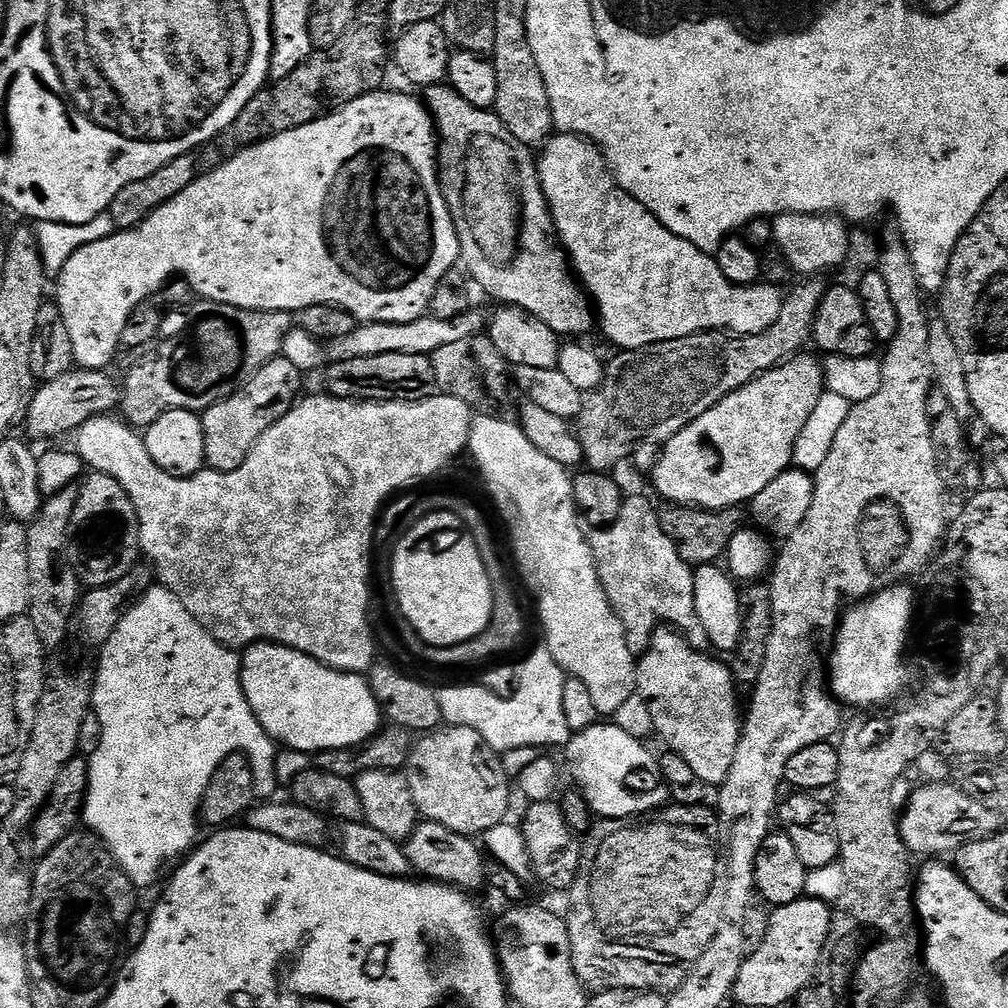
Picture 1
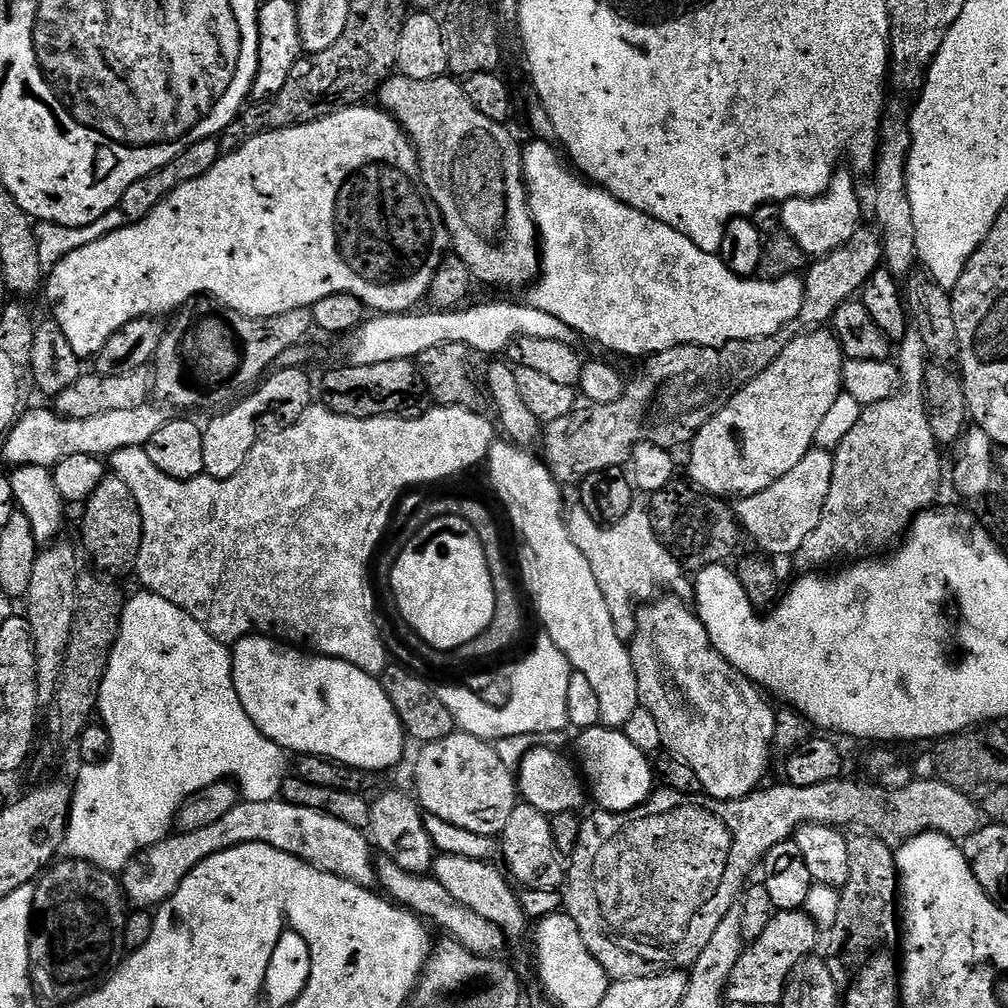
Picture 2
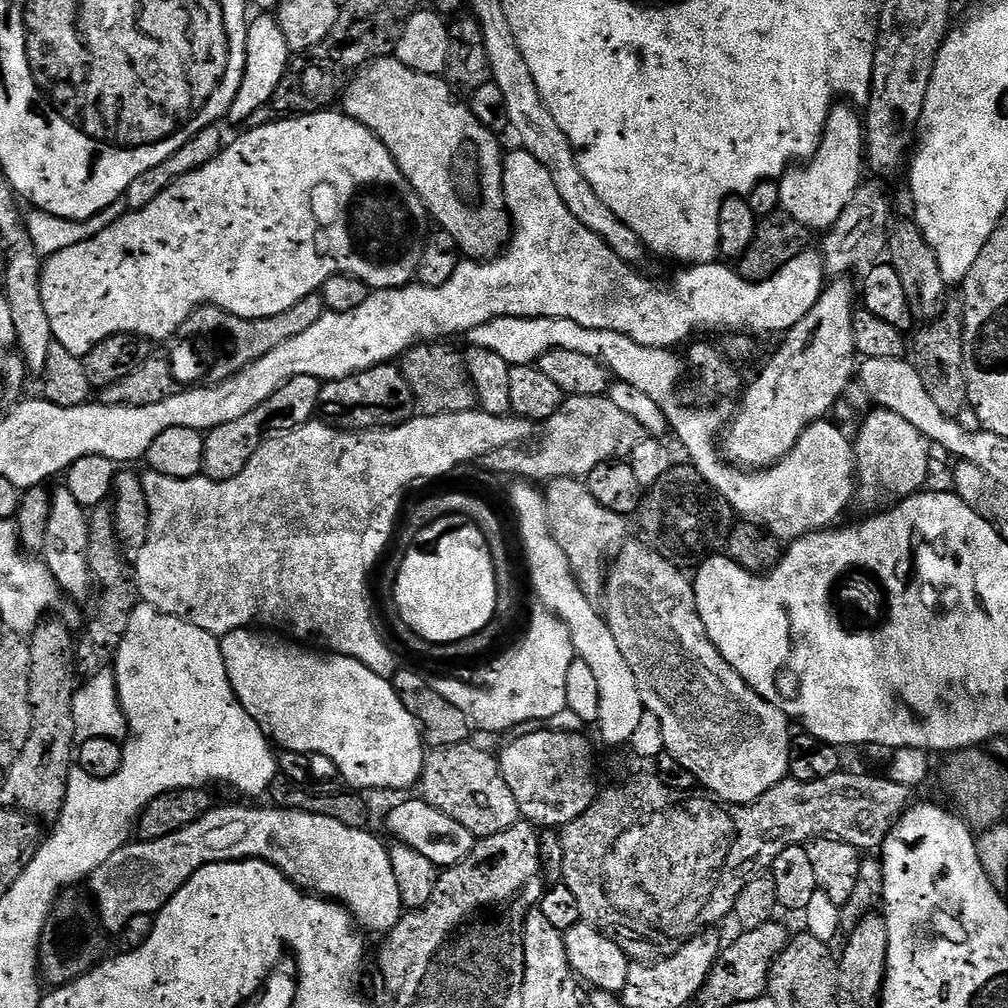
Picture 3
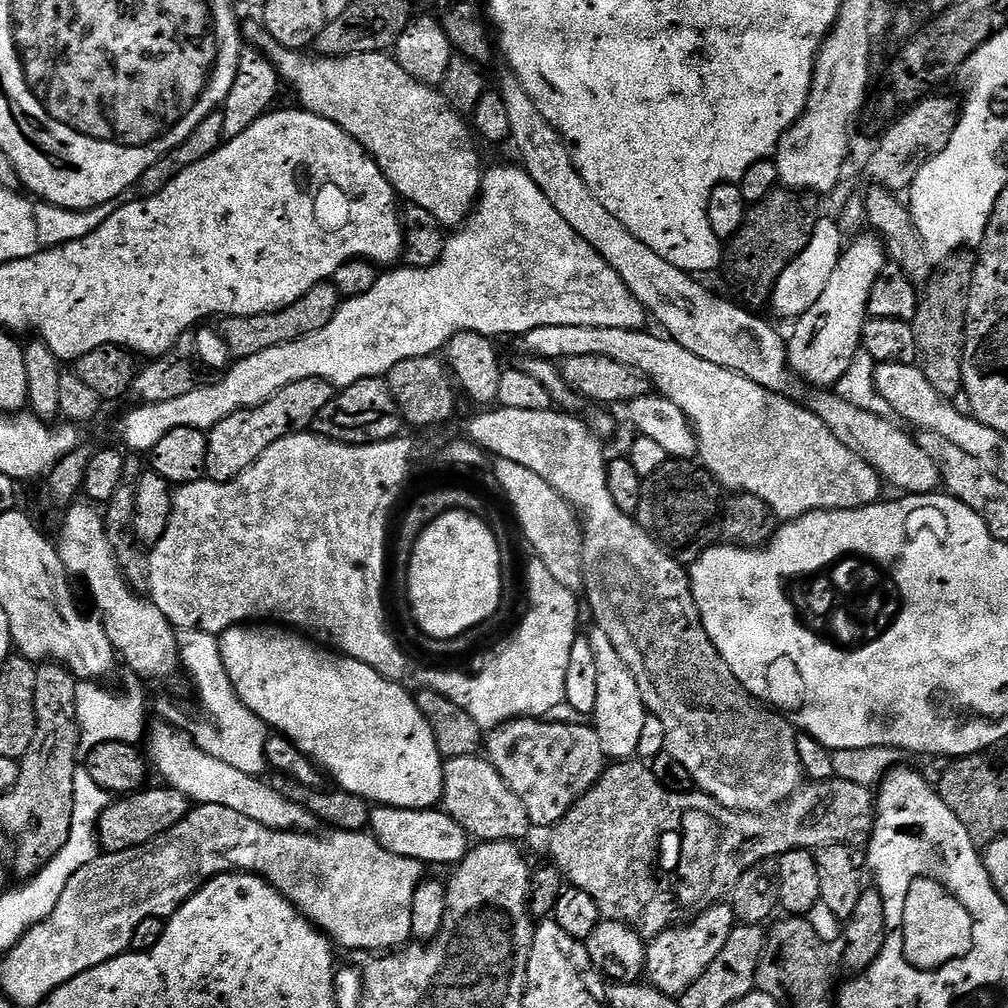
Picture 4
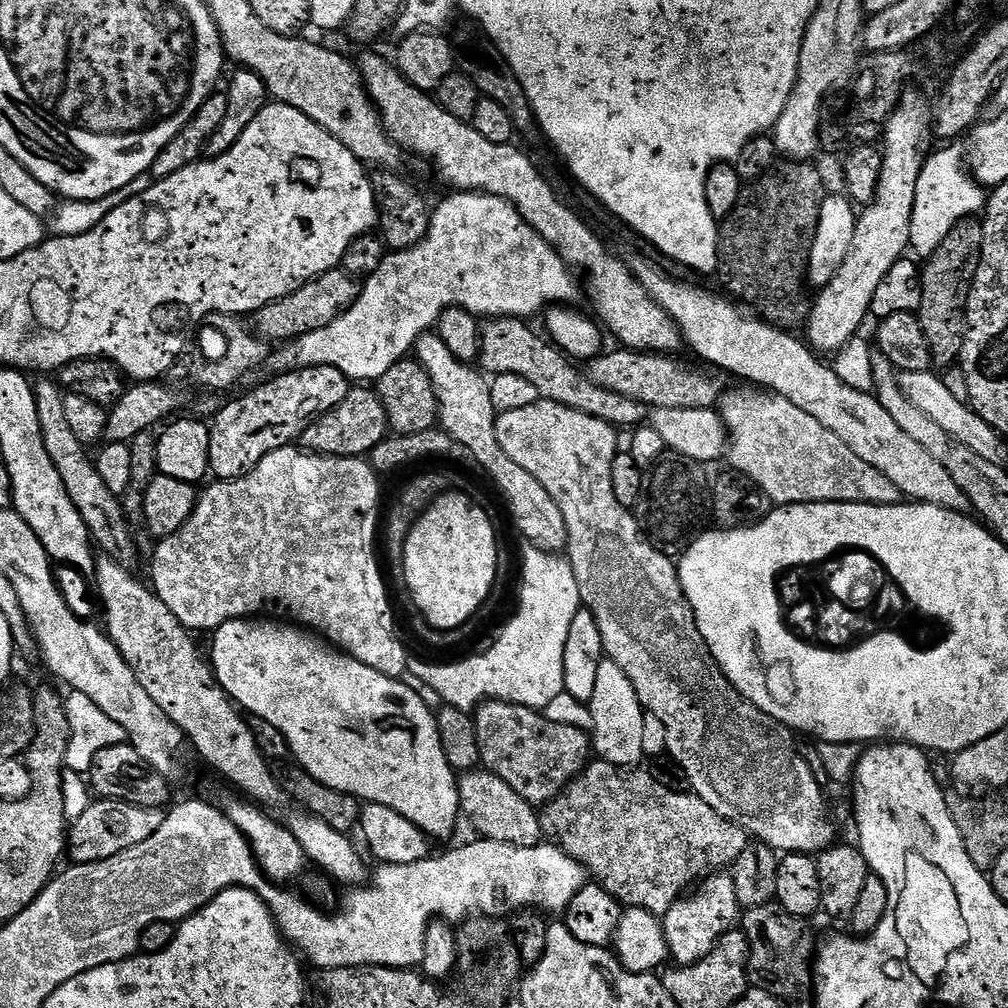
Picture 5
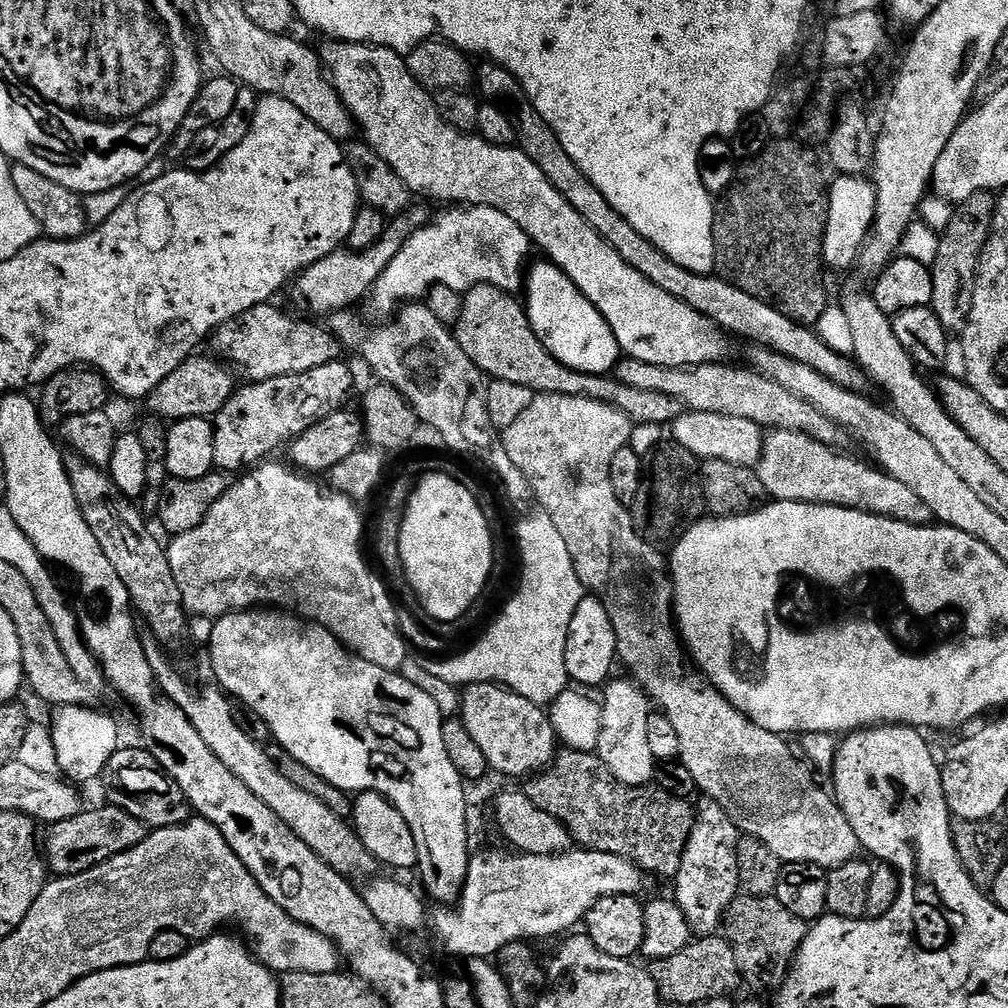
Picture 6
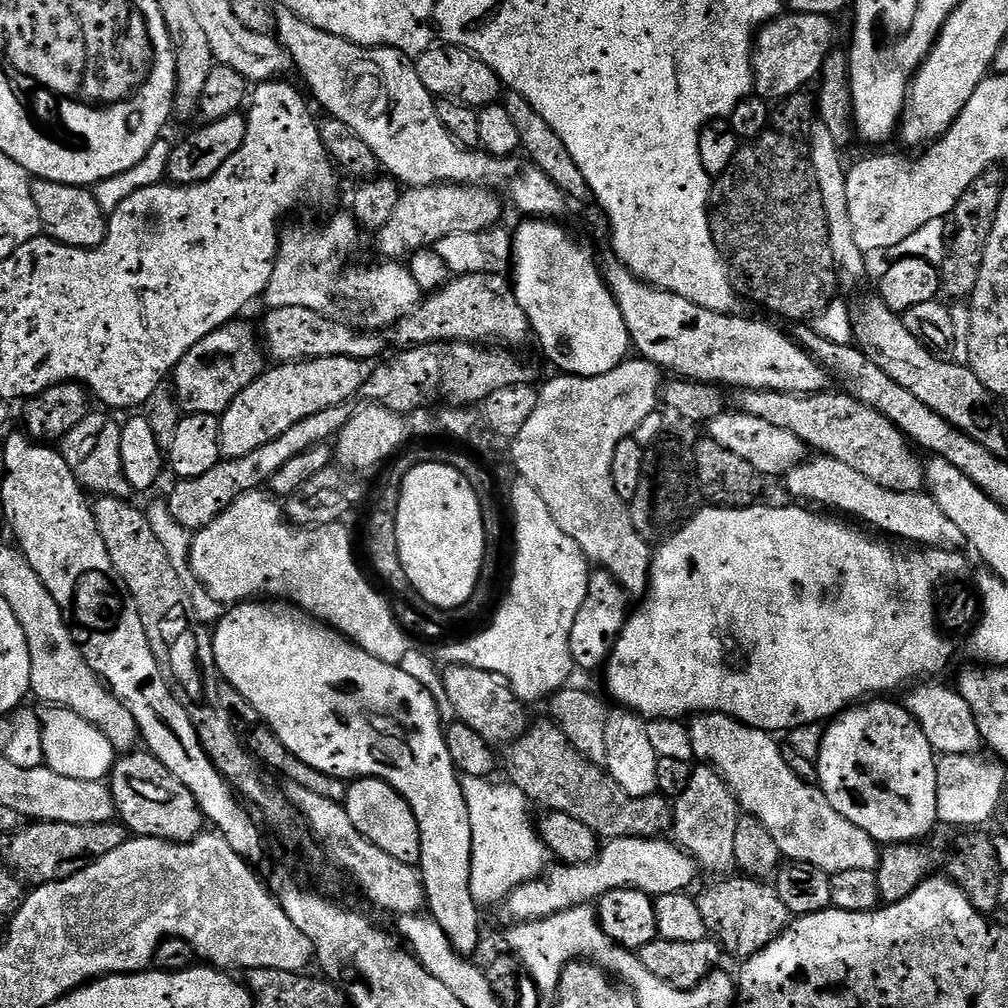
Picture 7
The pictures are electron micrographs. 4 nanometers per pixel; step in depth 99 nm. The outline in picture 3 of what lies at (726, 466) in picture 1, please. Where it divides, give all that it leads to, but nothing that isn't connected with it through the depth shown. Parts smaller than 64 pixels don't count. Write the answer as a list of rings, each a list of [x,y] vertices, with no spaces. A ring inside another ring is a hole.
[[[836,278],[825,287],[824,293],[814,302],[814,310],[802,318],[789,332],[783,333],[780,349],[768,360],[768,365],[756,376],[752,385],[742,392],[744,401],[734,412],[722,433],[722,455],[727,463],[741,470],[771,468],[790,452],[794,442],[815,420],[825,419],[841,403],[858,372],[858,353],[854,346],[852,325],[851,279]]]

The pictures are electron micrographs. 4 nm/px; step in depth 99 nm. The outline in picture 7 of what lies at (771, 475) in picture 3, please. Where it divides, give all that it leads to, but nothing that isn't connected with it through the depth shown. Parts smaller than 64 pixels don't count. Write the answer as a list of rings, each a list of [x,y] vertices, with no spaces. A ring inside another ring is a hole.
[[[822,455],[812,459],[799,464],[786,477],[788,492],[800,499],[797,501],[807,502],[809,505],[826,504],[830,508],[837,508],[838,511],[853,516],[848,517],[853,521],[861,520],[856,522],[861,525],[869,524],[864,525],[869,529],[877,528],[880,532],[889,532],[900,540],[909,540],[912,546],[923,546],[928,550],[933,548],[960,550],[965,547],[962,530],[958,530],[958,526],[954,526],[954,522],[950,522],[950,518],[942,514],[938,502],[934,502],[931,494],[925,494],[923,491],[886,490],[878,486],[878,482],[870,482],[870,478],[858,474],[858,470],[850,470],[846,462],[838,462],[831,456]]]

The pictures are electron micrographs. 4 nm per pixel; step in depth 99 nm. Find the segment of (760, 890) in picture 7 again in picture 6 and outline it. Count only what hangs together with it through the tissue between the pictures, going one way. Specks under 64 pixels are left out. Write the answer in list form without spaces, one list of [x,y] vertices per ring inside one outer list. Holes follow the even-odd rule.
[[[775,895],[737,896],[724,915],[722,925],[723,935],[732,944],[743,983],[757,984],[769,990],[775,989],[787,976],[792,959],[796,957],[796,951],[802,946],[808,930],[809,925],[802,918],[794,918],[794,914],[790,914],[790,910],[786,910]]]

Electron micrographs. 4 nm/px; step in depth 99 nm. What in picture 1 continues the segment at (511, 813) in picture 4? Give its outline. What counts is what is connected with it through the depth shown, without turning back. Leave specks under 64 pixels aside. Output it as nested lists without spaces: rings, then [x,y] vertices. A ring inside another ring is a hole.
[[[444,726],[435,732],[419,737],[420,740],[411,745],[406,765],[406,775],[410,794],[416,804],[417,813],[425,821],[440,824],[457,832],[459,836],[476,838],[486,830],[505,823],[508,812],[508,784],[502,773],[496,769],[493,753],[486,750],[486,745],[474,730]]]

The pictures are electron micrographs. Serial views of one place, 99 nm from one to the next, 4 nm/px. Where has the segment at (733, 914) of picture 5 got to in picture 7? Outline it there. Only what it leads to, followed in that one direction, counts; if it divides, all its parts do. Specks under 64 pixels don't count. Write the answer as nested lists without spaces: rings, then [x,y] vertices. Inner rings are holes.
[[[696,766],[692,769],[690,783],[686,790],[674,800],[674,835],[675,843],[685,852],[689,852],[701,869],[716,874],[728,874],[733,871],[734,834],[738,831],[738,822],[742,809],[736,803],[728,783],[711,766]]]

